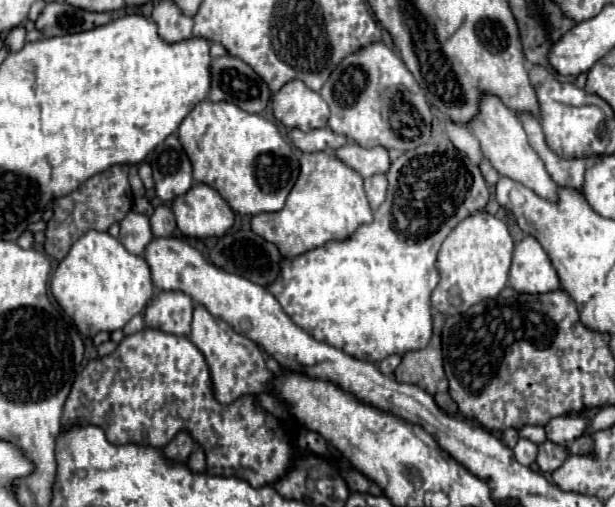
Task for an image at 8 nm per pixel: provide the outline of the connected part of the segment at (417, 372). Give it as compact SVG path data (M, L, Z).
M435 312L431 344L423 350L407 352L403 356L403 362L395 370L395 380L423 388L427 394L433 396L433 400L439 404L443 412L447 412L449 416L457 416L457 404L449 396L449 384L443 372L441 328L443 328L443 316Z

